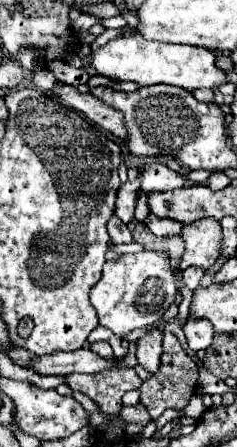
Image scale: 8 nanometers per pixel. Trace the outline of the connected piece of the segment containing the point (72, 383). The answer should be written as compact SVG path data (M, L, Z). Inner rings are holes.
M120 368L99 375L72 373L66 382L72 390L78 390L94 400L108 416L118 416L122 410L122 396L128 390L138 390L142 384L134 368Z

